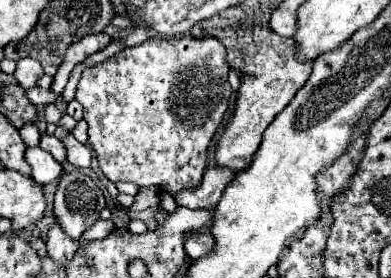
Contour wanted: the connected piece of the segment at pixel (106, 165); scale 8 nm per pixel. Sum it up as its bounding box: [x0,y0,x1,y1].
[75,37,233,197]

